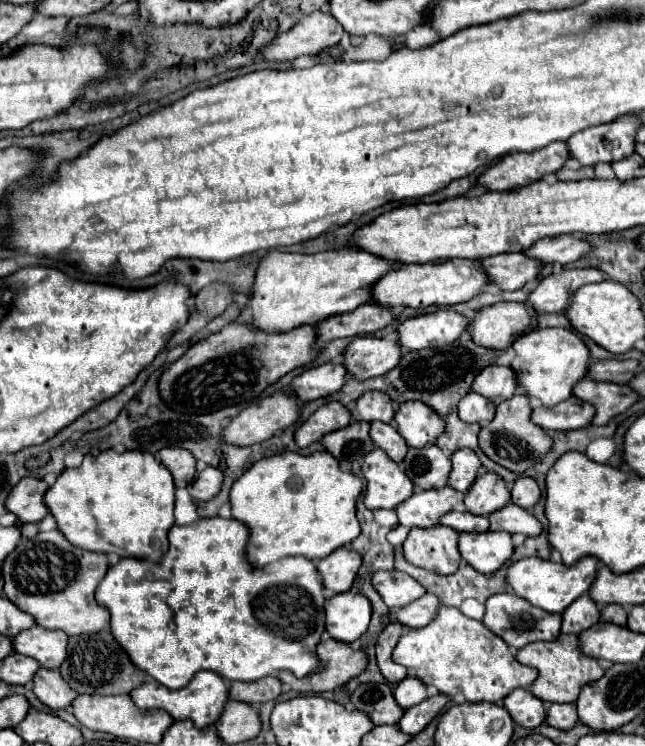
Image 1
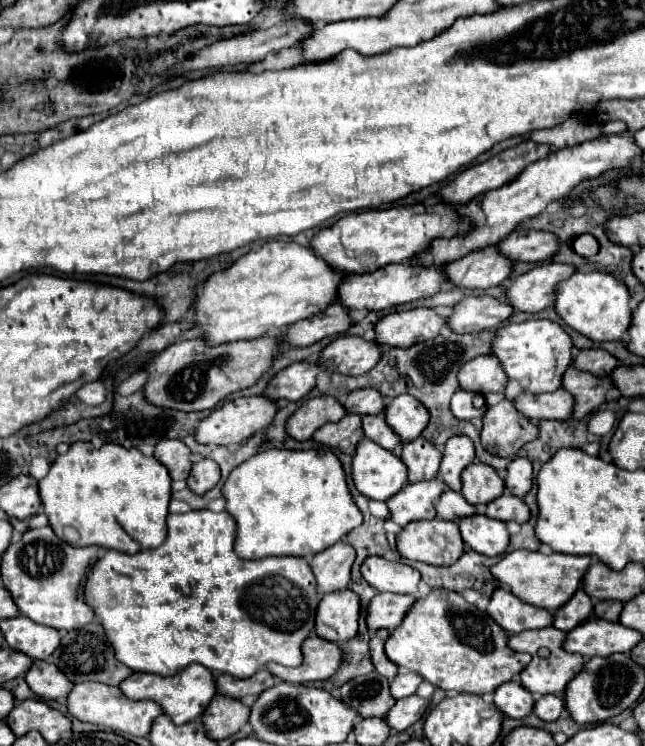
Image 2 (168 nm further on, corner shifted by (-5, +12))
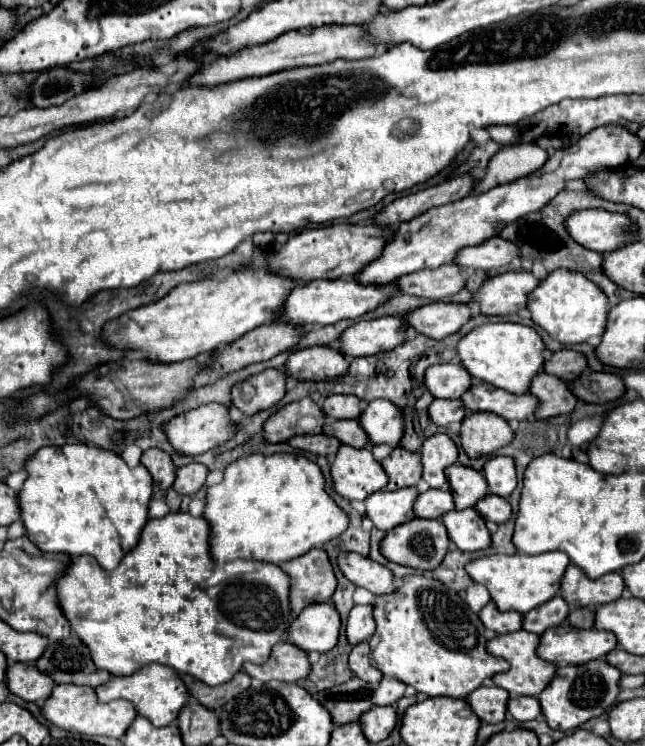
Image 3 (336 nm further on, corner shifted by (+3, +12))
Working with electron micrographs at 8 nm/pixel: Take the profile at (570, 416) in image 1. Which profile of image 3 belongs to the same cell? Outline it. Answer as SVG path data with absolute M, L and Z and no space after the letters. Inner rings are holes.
M476 382L464 396L464 406L470 412L494 412L504 420L528 420L534 418L534 408L538 404L536 396L512 394L502 388L492 388L492 384Z

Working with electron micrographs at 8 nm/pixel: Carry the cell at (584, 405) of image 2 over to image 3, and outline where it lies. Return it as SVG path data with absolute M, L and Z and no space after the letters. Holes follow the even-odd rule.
M546 372L536 374L530 392L540 400L540 406L536 408L536 418L540 420L570 414L578 404L576 396L572 396L572 386Z

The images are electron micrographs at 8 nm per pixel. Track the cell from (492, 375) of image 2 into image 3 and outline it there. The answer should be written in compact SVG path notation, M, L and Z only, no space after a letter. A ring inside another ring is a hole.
M438 364L426 372L426 386L434 398L460 398L474 384L462 364Z

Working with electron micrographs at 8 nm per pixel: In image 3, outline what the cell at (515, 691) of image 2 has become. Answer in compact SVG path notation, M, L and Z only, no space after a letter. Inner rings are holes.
M482 686L472 692L472 696L466 696L466 702L472 706L472 710L478 714L482 722L502 722L508 710L508 698L510 694L500 690L498 686Z

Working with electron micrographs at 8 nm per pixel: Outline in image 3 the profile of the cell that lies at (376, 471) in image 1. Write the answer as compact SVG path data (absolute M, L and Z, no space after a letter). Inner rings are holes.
M342 444L332 462L334 490L348 500L366 500L388 484L388 474L372 456L370 448L352 448Z

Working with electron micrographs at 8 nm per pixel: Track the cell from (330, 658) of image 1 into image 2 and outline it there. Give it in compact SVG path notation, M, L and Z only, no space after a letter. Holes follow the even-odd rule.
M310 634L302 642L304 662L298 668L284 668L280 664L266 664L266 670L290 684L306 684L314 680L328 680L342 664L342 652L336 644L320 640L316 634Z

